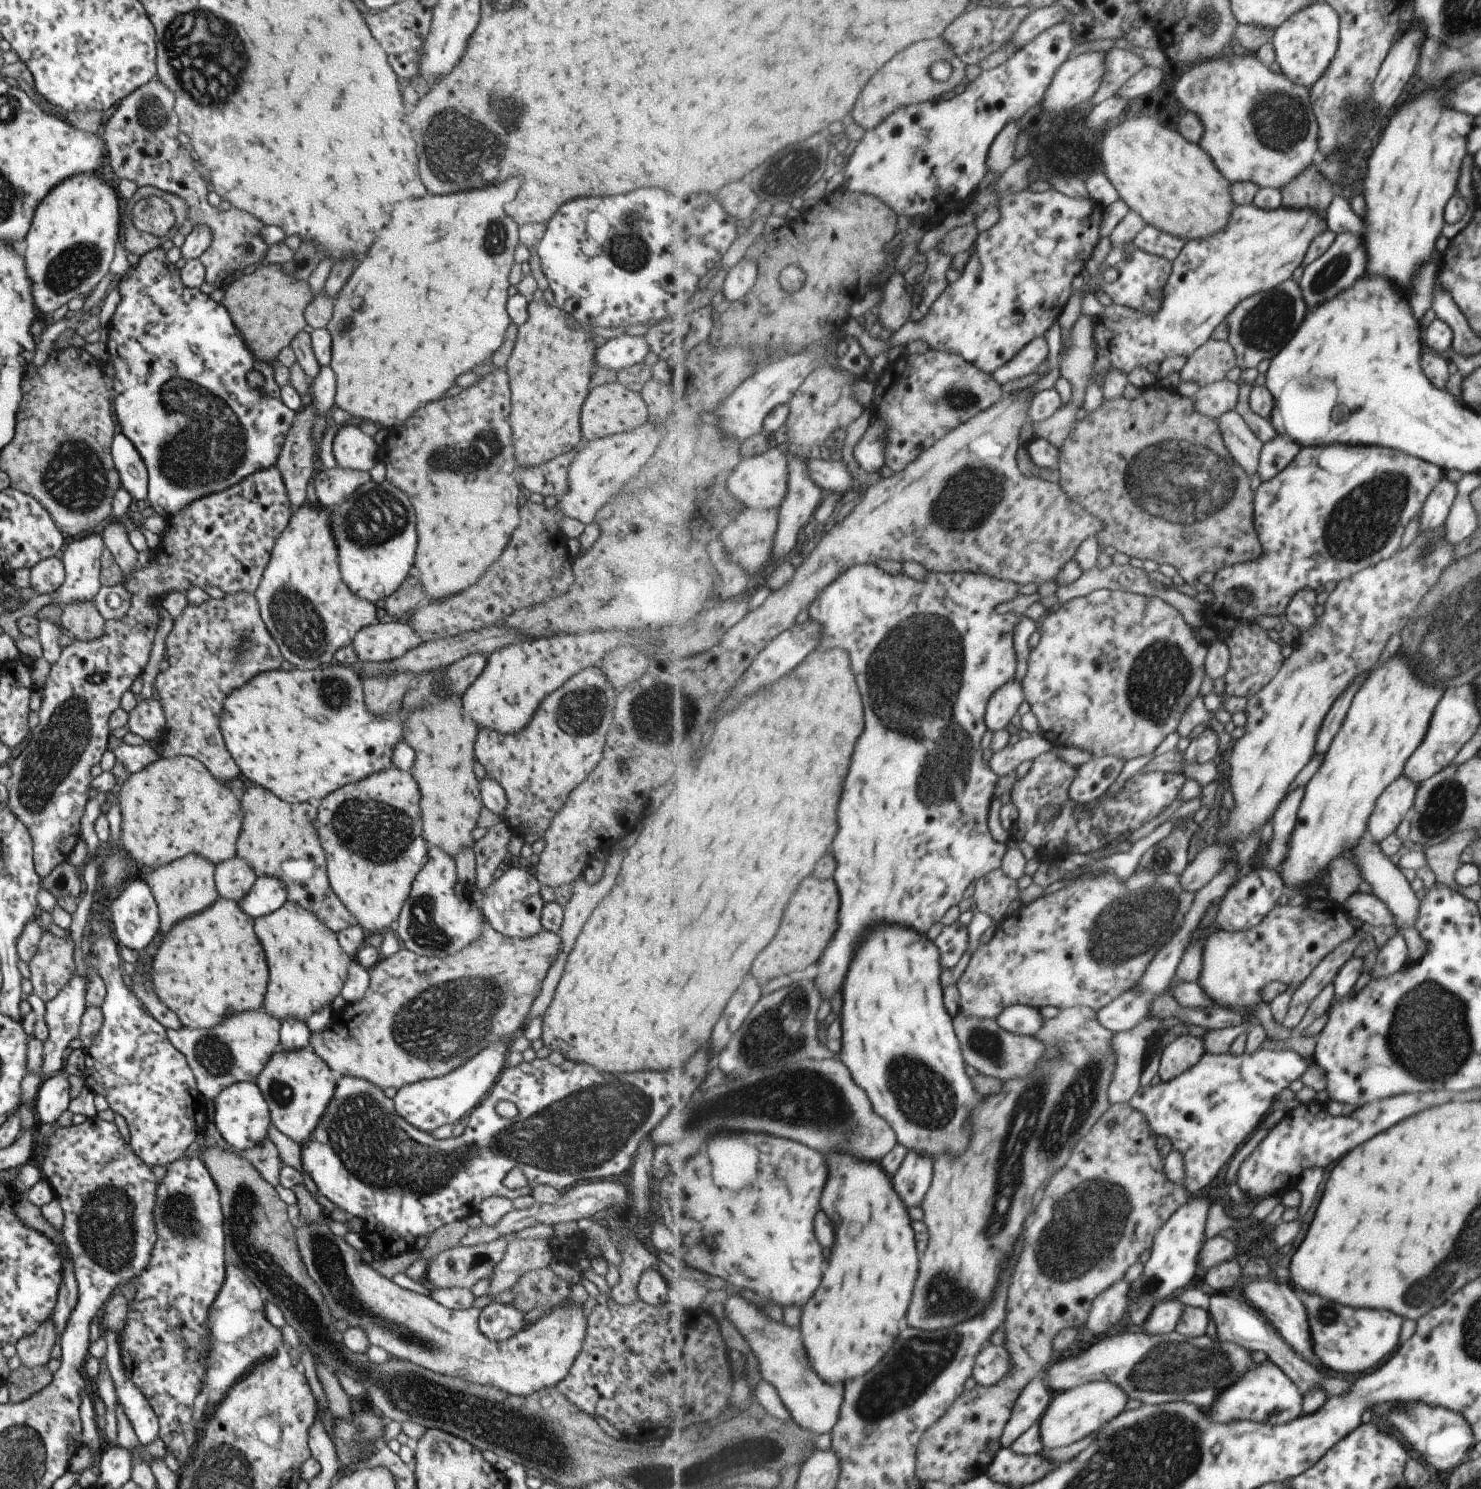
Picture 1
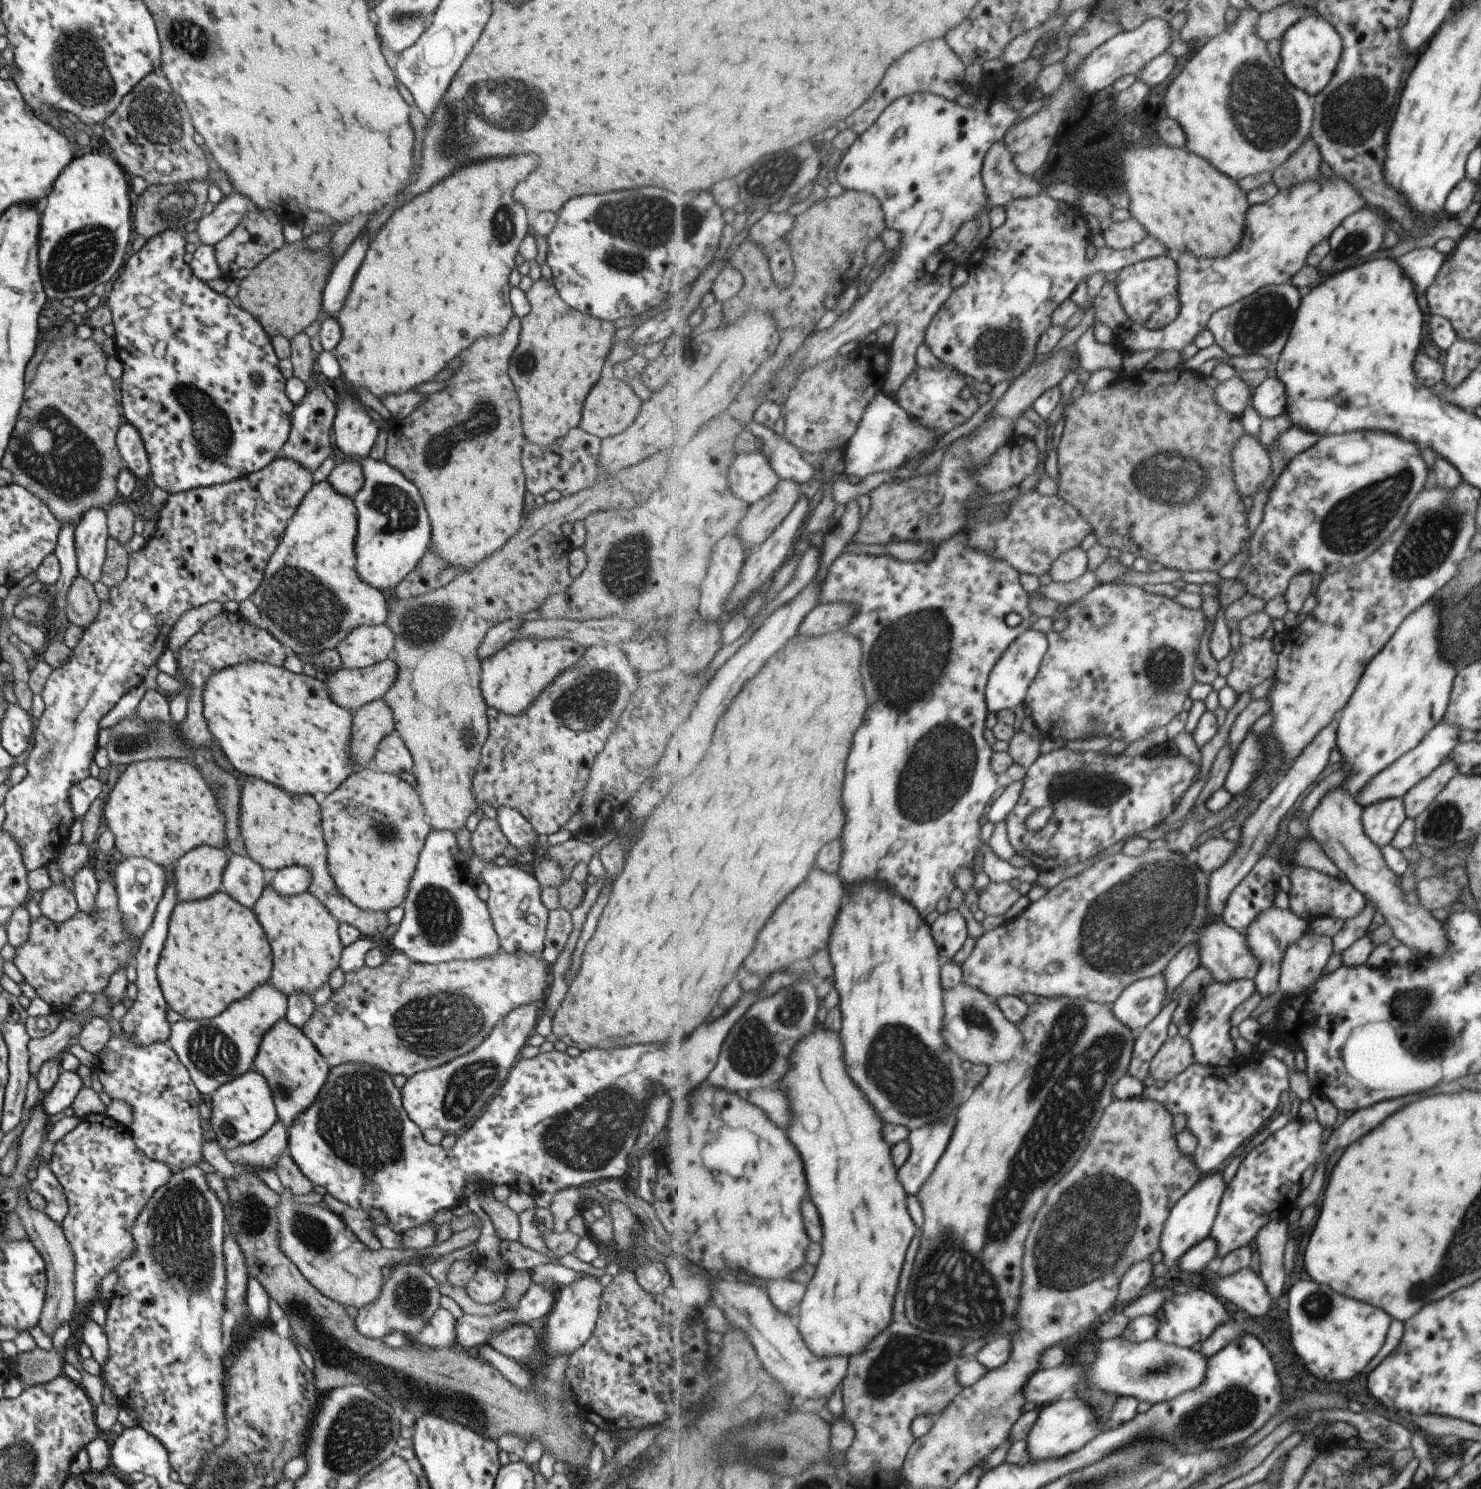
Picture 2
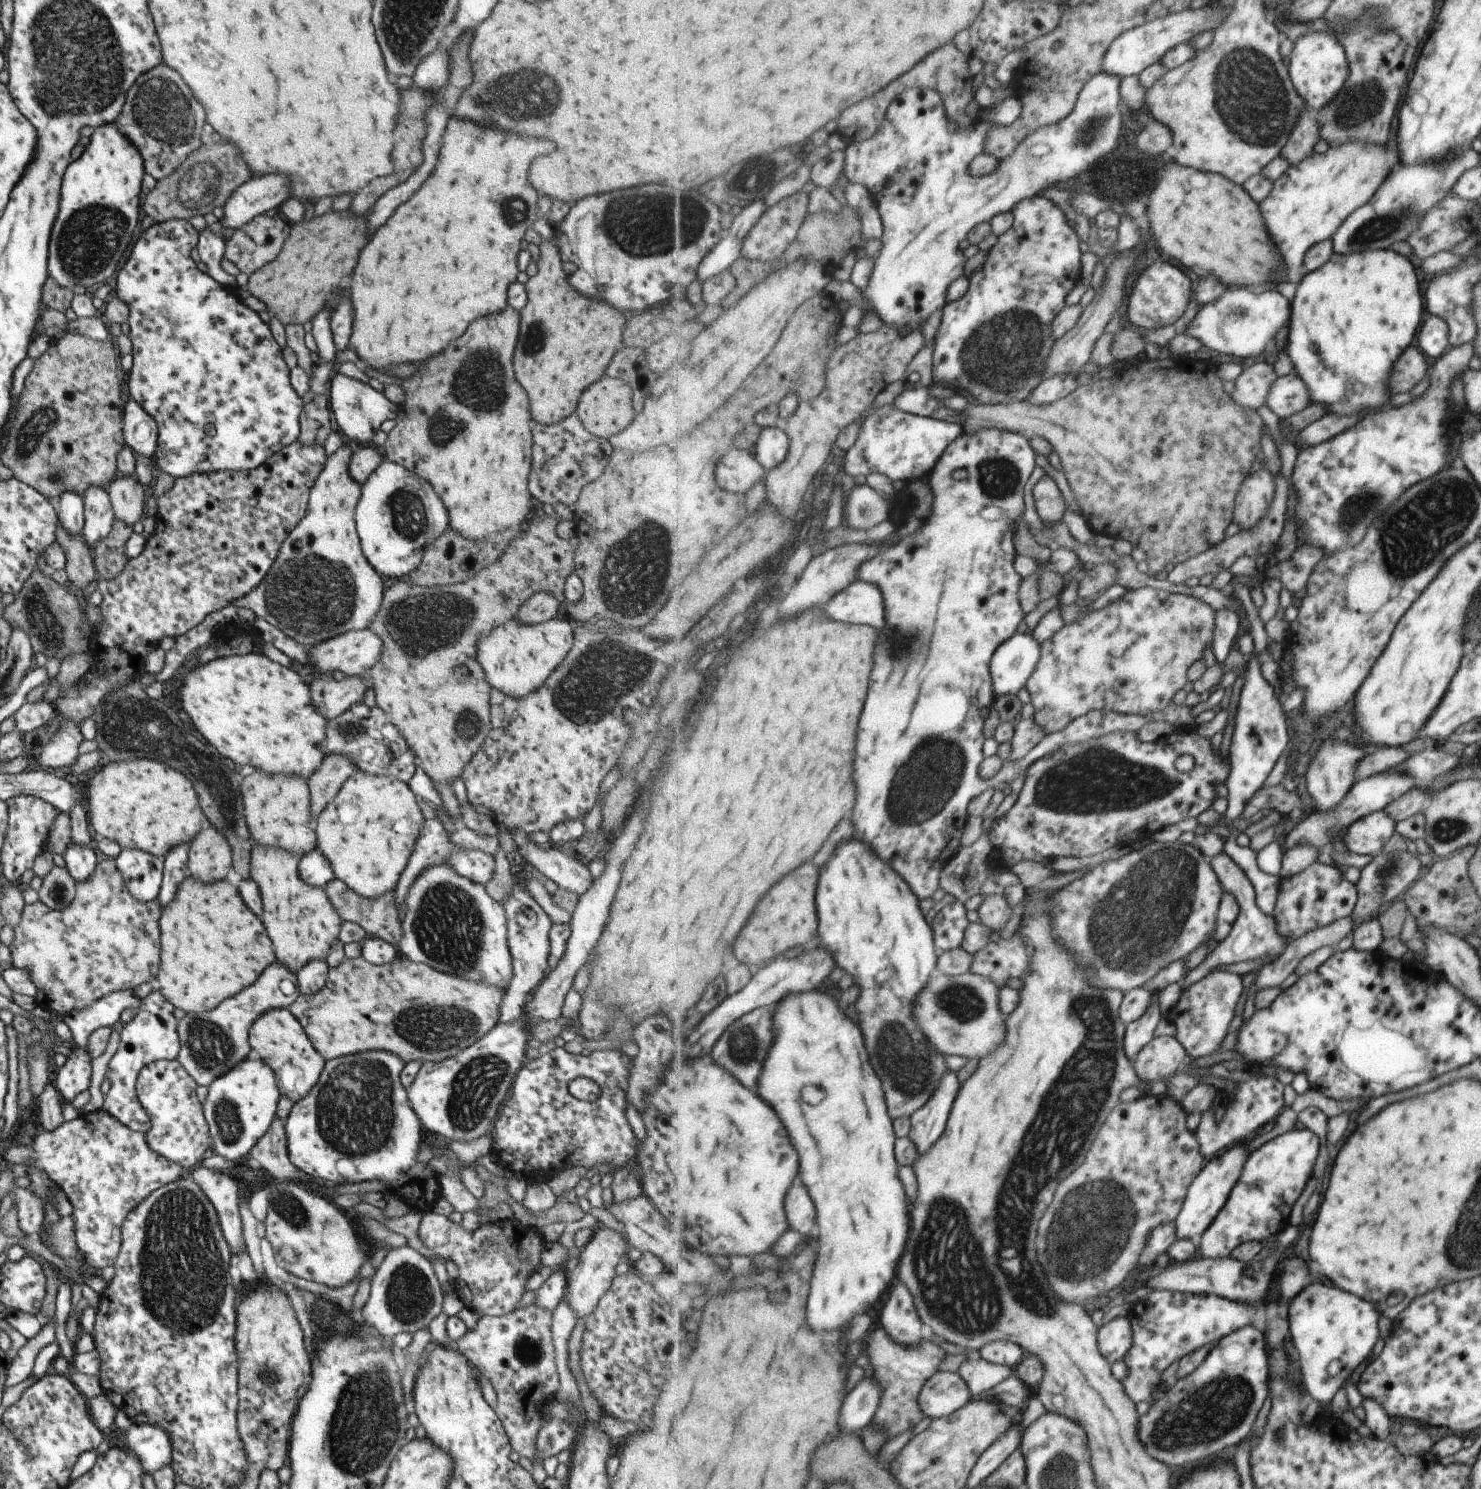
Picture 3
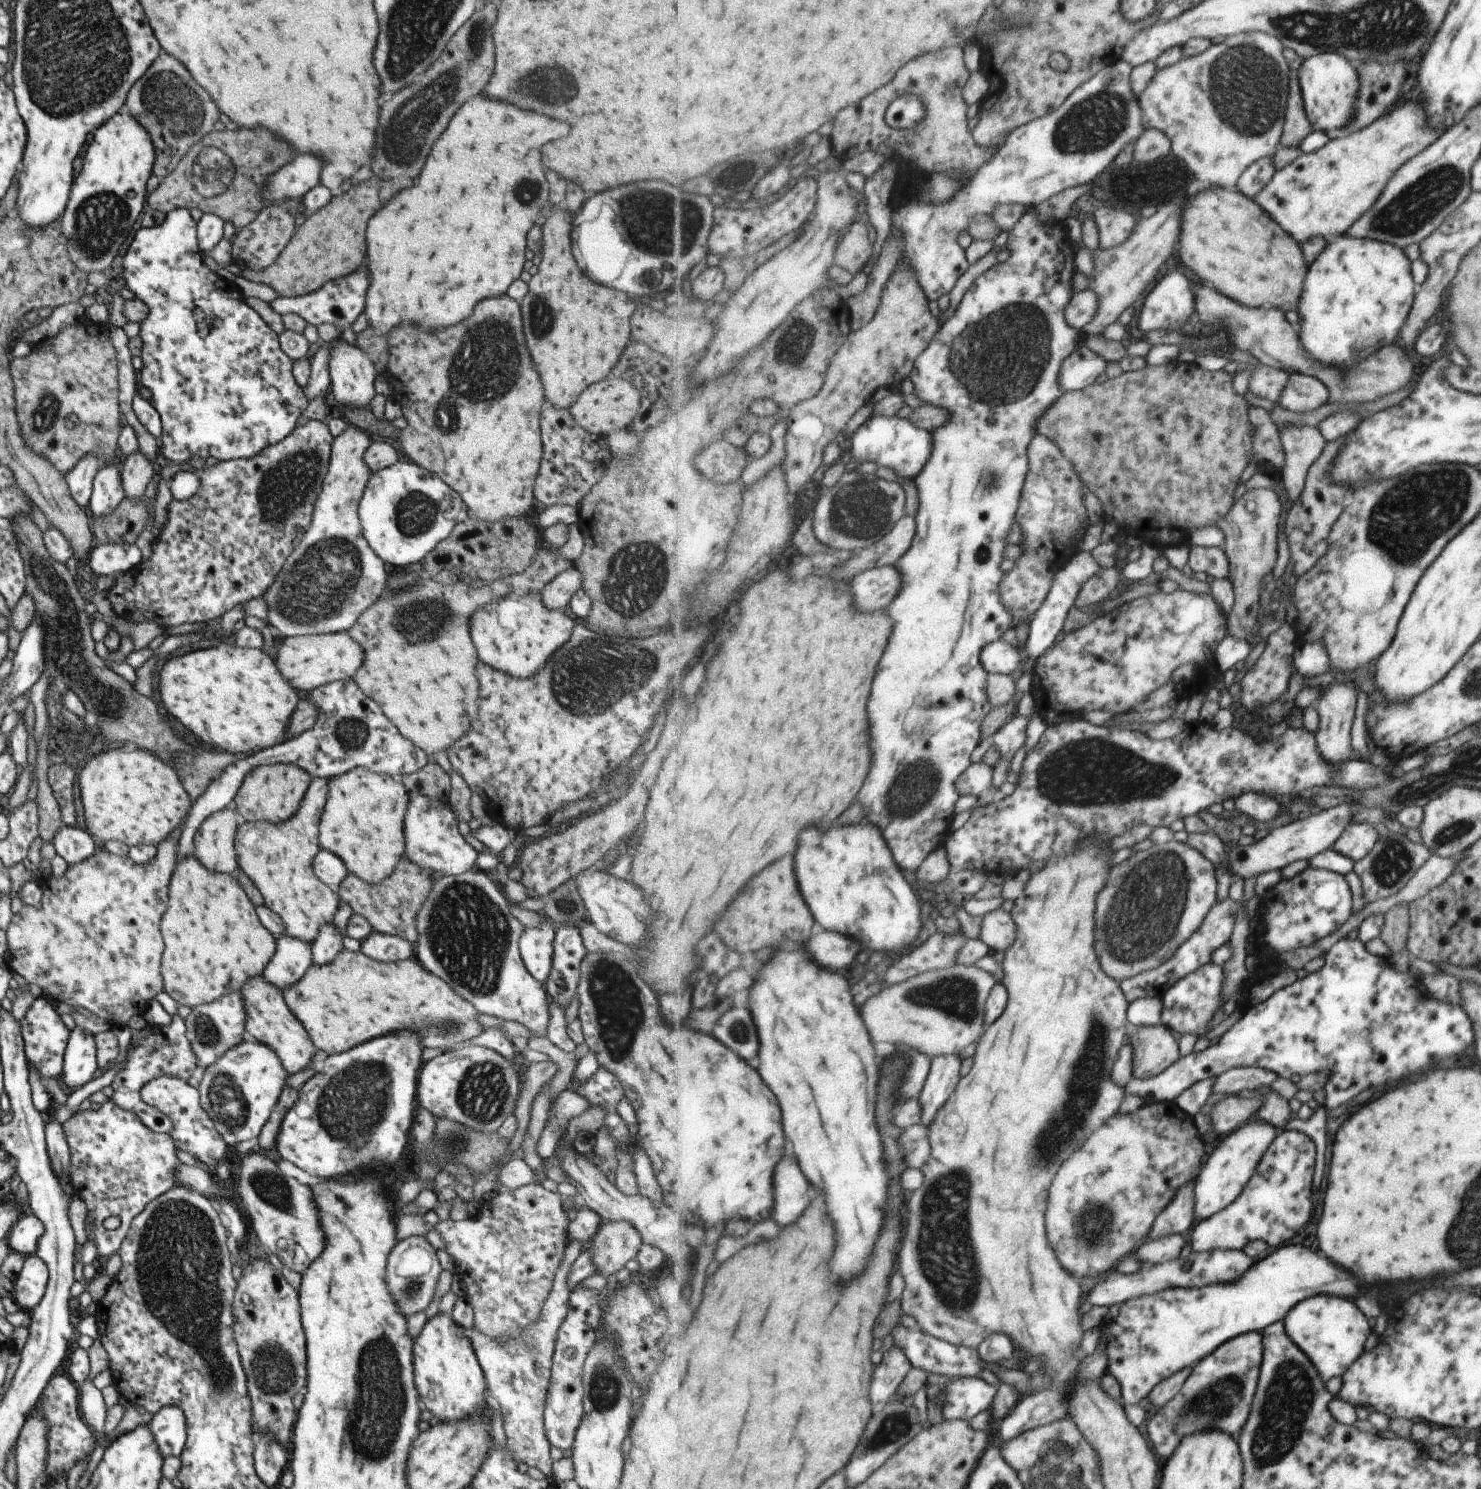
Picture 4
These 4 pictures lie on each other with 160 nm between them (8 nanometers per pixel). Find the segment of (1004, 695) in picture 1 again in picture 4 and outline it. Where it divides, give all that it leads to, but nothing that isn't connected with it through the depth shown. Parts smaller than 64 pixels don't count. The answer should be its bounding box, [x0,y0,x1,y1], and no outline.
[981,638,1021,675]

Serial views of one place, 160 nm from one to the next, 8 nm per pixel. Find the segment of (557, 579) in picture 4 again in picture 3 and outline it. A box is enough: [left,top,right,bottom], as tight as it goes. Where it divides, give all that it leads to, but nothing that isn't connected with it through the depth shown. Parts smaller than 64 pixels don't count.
[515,592,559,624]

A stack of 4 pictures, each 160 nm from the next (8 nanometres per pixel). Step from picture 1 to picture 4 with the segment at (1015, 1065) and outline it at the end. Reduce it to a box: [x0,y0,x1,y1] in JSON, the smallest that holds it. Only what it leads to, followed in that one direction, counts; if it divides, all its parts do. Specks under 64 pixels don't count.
[863,964,998,1057]

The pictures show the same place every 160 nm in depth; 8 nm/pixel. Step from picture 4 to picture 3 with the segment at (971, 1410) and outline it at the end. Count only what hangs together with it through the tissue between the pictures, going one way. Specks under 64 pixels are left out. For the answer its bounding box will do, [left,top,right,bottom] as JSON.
[972,1369,1037,1406]

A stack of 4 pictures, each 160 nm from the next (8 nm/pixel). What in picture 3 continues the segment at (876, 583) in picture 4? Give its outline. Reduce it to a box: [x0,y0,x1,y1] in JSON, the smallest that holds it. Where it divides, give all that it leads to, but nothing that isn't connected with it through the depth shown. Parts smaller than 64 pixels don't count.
[825,579,887,631]

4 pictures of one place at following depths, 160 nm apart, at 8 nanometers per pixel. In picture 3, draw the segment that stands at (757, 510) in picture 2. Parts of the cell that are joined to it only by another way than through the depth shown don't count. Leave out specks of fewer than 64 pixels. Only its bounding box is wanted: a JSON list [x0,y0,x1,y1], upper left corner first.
[767,323,925,519]

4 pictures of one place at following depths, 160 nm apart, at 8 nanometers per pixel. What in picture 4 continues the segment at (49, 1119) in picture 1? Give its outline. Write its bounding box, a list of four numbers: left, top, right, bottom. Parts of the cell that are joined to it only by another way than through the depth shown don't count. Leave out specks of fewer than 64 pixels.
[59,1025,97,1091]

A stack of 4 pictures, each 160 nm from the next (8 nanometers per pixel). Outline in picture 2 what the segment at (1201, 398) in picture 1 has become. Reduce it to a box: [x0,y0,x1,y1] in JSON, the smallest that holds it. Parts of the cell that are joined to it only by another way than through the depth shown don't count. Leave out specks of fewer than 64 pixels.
[1215,375,1254,415]

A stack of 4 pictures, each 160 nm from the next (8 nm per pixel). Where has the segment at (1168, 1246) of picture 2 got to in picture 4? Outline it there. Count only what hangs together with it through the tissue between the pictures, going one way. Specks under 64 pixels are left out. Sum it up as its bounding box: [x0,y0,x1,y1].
[1196,1119,1279,1222]

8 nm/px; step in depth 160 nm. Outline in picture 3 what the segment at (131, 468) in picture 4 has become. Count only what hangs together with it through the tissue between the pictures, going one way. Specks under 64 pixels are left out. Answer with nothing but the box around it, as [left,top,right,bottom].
[105,474,146,526]

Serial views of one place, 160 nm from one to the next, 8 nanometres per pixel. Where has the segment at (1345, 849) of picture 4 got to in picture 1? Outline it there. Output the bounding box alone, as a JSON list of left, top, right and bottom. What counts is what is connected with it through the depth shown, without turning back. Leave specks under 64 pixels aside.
[1367,776,1418,843]

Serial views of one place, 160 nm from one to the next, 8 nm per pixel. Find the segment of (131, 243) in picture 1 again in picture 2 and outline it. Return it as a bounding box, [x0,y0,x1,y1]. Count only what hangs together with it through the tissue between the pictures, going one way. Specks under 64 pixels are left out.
[132,161,231,240]

